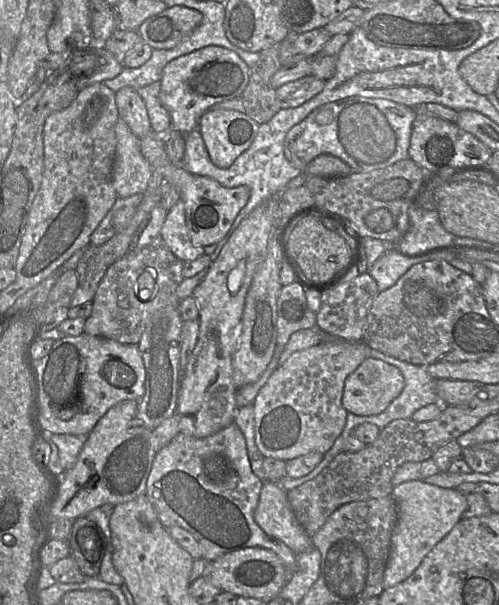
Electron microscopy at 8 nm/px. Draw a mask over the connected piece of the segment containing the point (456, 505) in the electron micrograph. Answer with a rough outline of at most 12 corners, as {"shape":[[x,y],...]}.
{"shape":[[413,480],[398,518],[383,589],[406,580],[462,519],[455,489]]}

